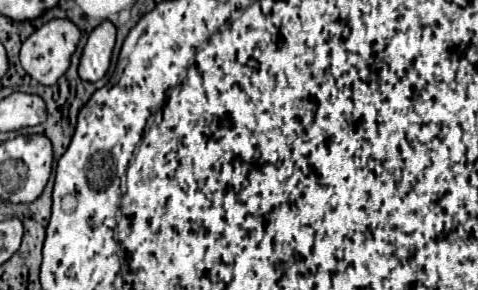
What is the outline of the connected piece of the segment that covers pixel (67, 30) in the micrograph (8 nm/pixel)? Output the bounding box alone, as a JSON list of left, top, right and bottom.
[21,18,81,86]

